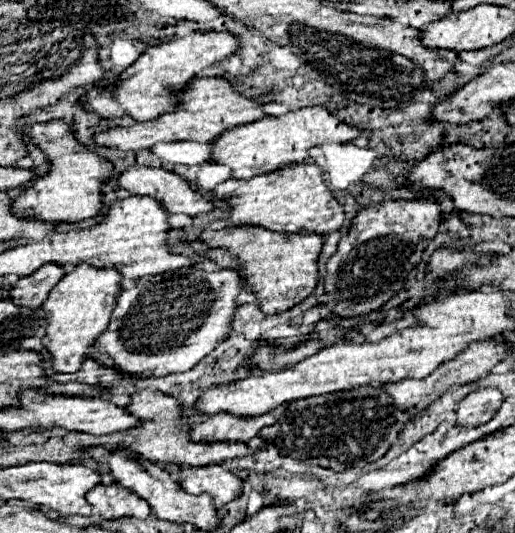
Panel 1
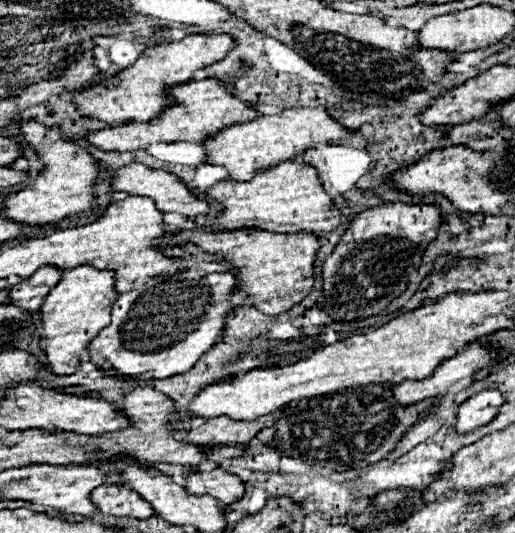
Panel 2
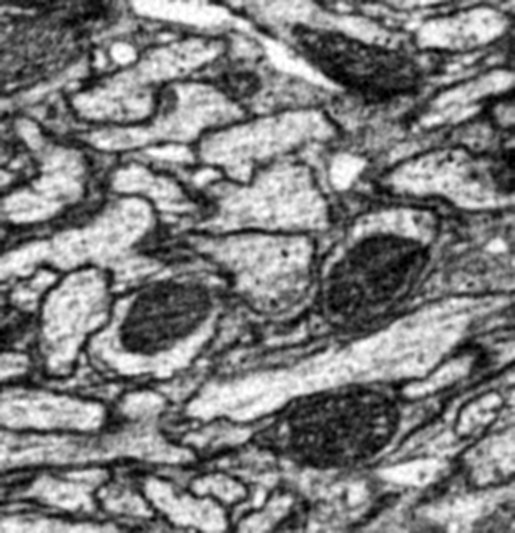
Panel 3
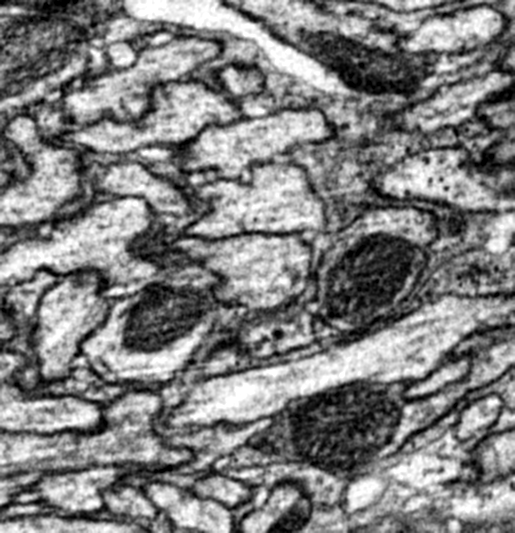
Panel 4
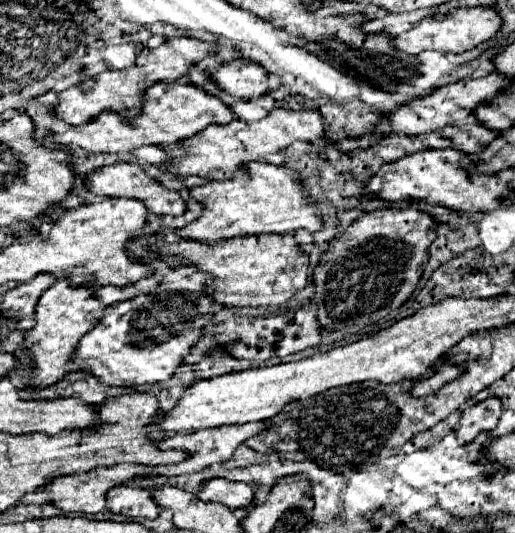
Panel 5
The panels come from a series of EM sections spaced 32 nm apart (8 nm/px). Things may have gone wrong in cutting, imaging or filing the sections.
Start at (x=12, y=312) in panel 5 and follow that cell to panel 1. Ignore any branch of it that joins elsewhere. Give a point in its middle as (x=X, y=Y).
(x=30, y=292)

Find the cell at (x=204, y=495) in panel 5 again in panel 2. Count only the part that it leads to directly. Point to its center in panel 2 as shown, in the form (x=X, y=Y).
(x=227, y=488)

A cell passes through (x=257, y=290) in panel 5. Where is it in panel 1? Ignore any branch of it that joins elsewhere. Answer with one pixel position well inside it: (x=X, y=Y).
(x=282, y=268)

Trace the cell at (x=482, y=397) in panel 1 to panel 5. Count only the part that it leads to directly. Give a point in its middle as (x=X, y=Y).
(x=483, y=417)

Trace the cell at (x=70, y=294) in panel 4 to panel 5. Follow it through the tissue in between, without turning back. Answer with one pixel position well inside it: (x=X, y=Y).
(x=64, y=315)

